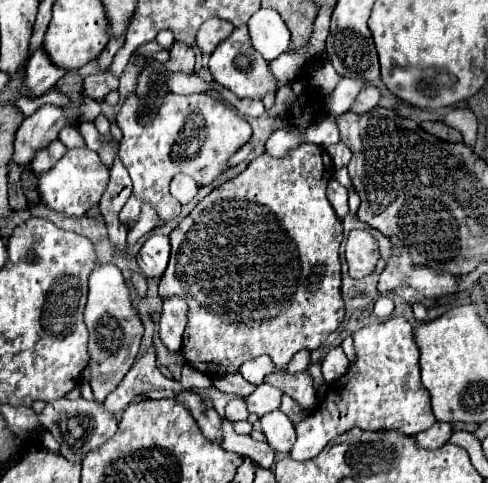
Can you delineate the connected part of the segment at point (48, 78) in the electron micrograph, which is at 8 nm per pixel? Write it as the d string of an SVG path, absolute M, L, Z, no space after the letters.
M40 46L34 56L28 60L26 64L26 86L30 88L30 92L36 96L48 92L62 76L66 74L64 68L58 68L46 54L46 50Z

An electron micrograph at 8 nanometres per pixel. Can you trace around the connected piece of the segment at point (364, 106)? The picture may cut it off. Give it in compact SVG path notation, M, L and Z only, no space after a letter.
M368 86L368 88L364 88L364 90L358 94L358 98L356 98L354 106L352 106L352 112L364 114L364 112L376 108L378 102L380 102L380 96L382 96L382 94L380 94L380 88L378 88L378 86Z

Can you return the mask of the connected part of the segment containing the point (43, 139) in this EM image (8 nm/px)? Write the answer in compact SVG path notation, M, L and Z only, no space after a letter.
M46 104L32 116L24 118L16 136L14 136L14 154L10 162L28 168L34 154L44 150L50 142L58 140L58 132L66 126L66 118L62 116L60 106Z

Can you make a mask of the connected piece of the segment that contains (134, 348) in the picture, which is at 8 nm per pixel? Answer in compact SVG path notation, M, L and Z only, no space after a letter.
M98 264L98 268L94 268L94 272L90 274L90 294L84 310L84 322L90 332L88 340L90 386L94 398L98 402L104 402L106 396L122 382L124 374L134 364L144 334L144 324L138 316L138 310L132 304L130 290L118 266Z

